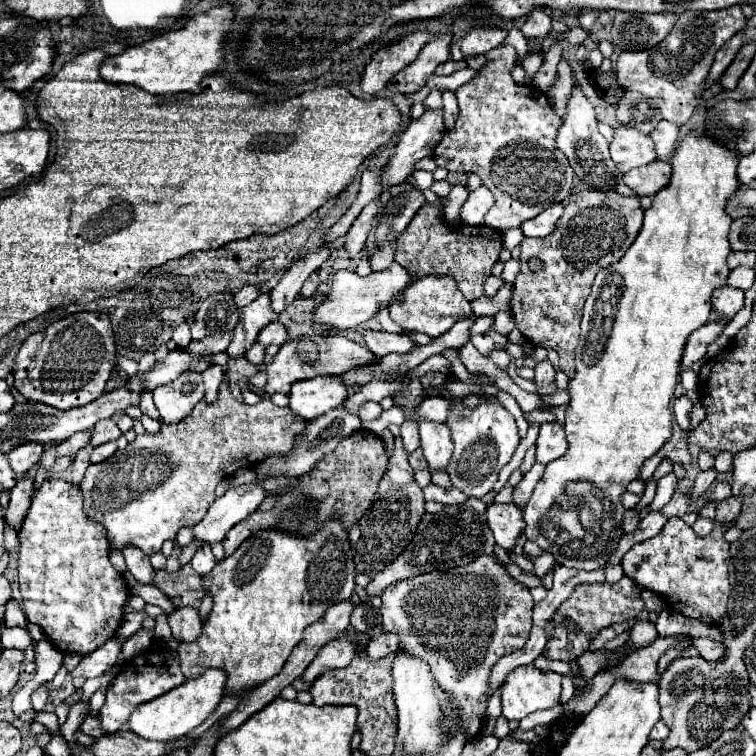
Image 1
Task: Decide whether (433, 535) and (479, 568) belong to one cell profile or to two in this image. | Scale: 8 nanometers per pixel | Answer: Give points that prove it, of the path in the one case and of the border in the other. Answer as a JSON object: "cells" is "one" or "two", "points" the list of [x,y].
{"cells":"two","points":[[420,575],[463,567],[473,562],[475,558],[480,558],[484,555],[494,557]]}

